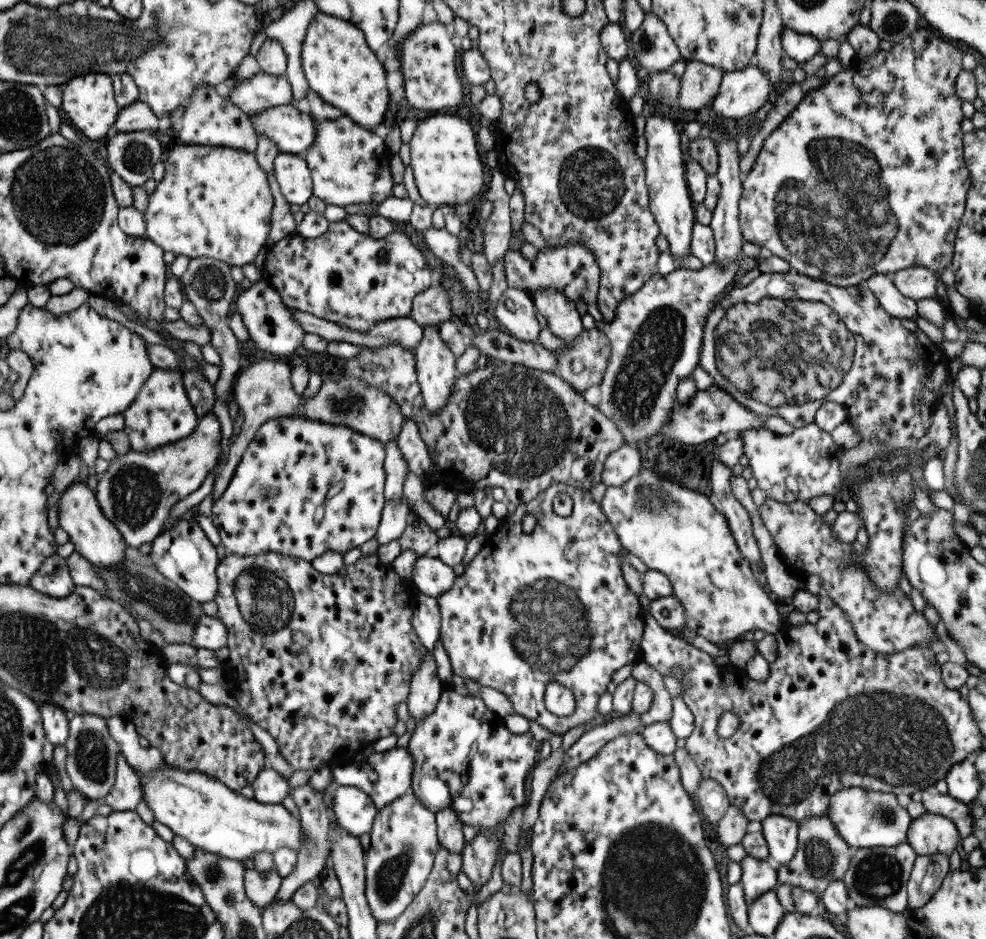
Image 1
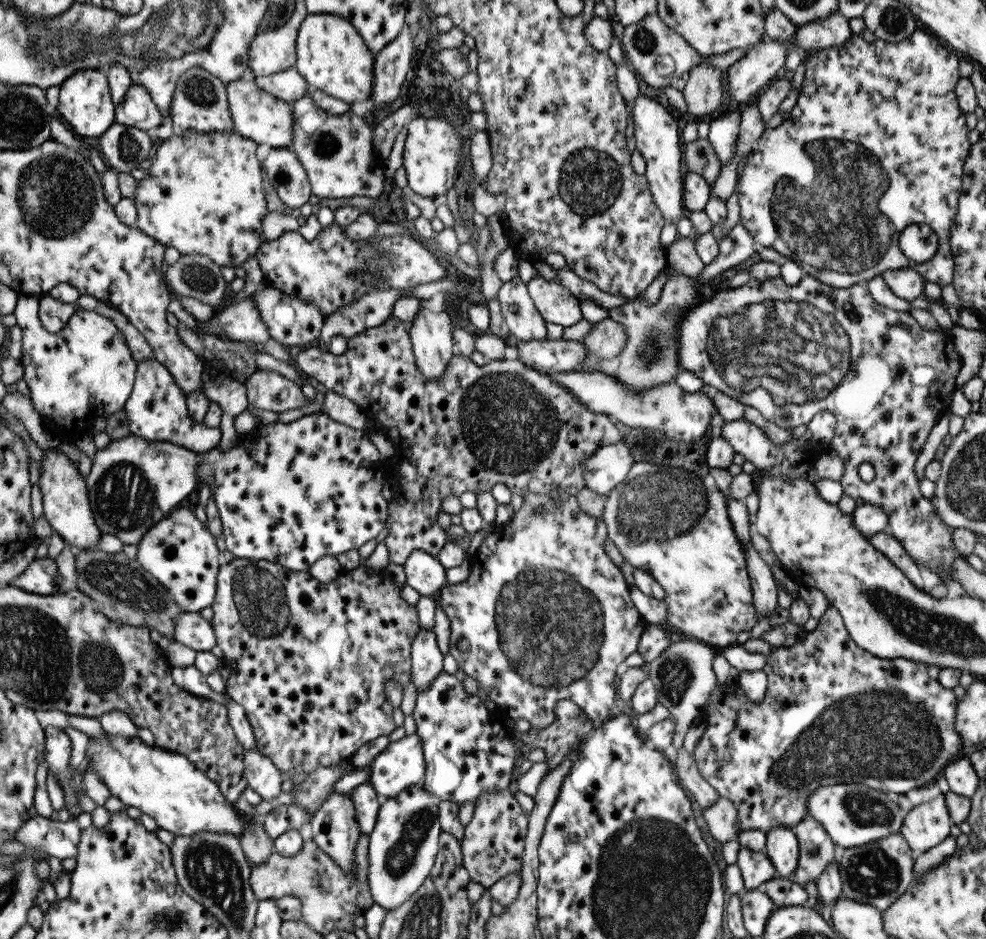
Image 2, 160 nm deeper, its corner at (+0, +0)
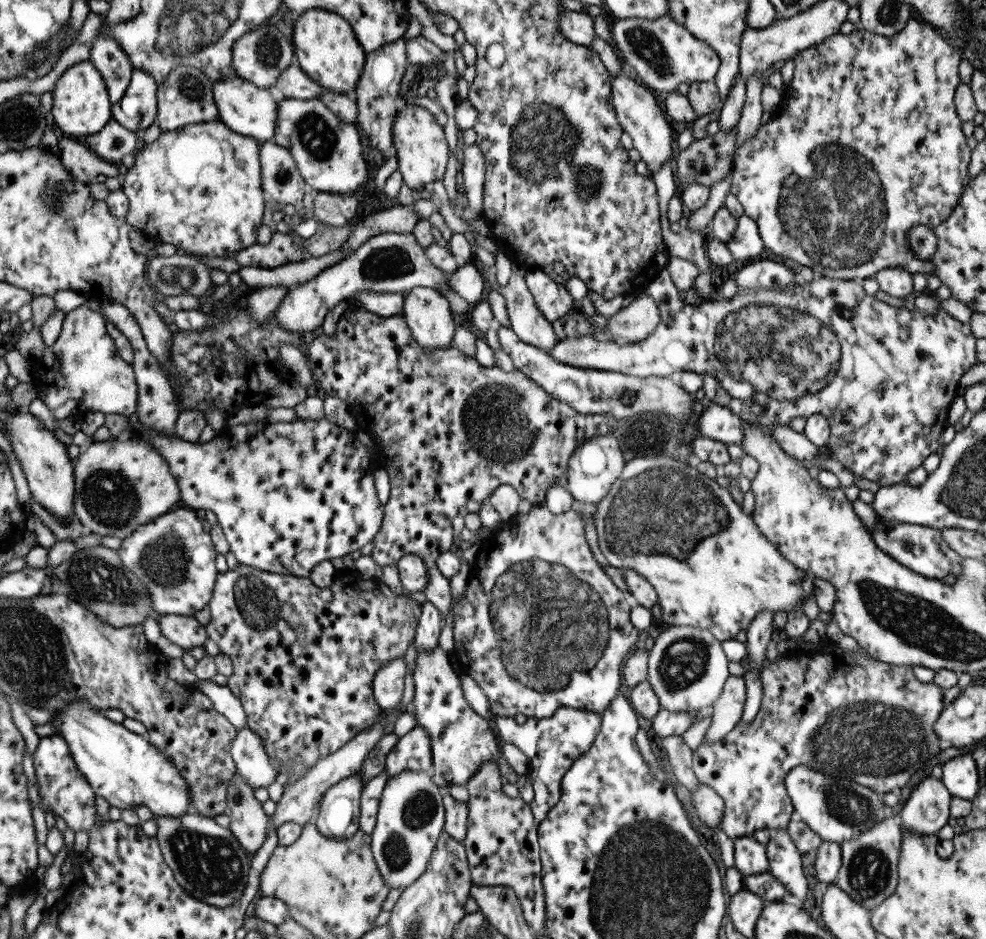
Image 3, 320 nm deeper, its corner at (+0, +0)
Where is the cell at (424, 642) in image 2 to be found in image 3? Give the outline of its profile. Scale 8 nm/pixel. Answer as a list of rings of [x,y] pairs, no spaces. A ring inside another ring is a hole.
[[[422,599],[420,613],[414,624],[414,646],[416,651],[430,651],[437,645],[437,637],[442,627],[442,618],[433,603]]]

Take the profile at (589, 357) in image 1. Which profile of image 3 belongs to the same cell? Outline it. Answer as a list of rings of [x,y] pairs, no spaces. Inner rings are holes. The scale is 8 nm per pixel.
[[[639,293],[627,306],[608,318],[605,329],[614,336],[615,342],[628,344],[647,338],[659,321],[653,297]]]

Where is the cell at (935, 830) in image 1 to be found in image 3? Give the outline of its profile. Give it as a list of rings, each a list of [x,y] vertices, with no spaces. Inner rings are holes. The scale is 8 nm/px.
[[[925,774],[912,787],[898,812],[902,828],[919,836],[937,833],[950,817],[951,797],[939,779]]]

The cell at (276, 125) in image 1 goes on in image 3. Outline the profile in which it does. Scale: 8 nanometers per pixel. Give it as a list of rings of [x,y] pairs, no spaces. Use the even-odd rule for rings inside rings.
[[[238,77],[215,81],[212,88],[212,97],[217,107],[218,120],[229,130],[248,136],[255,140],[272,140],[275,126],[276,104],[265,88],[258,88]]]

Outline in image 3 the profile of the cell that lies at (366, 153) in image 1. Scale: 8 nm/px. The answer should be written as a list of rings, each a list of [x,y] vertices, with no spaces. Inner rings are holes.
[[[284,98],[277,102],[276,113],[272,141],[277,146],[289,151],[301,178],[305,181],[305,184],[309,184],[307,189],[312,192],[353,194],[354,190],[359,188],[371,176],[364,159],[364,137],[355,122],[347,123],[339,120],[319,99]]]

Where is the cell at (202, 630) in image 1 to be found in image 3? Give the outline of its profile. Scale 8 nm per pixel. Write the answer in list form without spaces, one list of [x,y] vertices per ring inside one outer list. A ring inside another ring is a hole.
[[[165,614],[158,618],[157,623],[161,634],[171,644],[177,644],[183,649],[202,646],[207,638],[205,627],[194,616]]]

